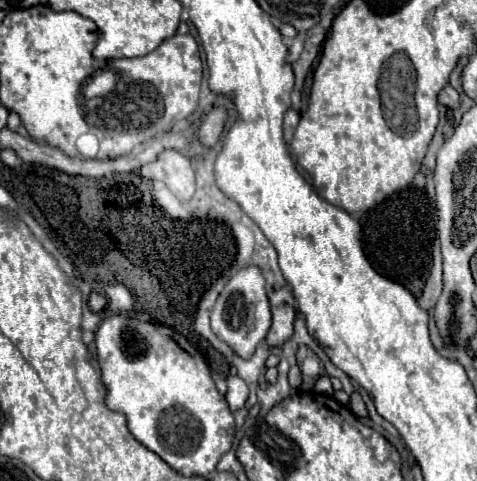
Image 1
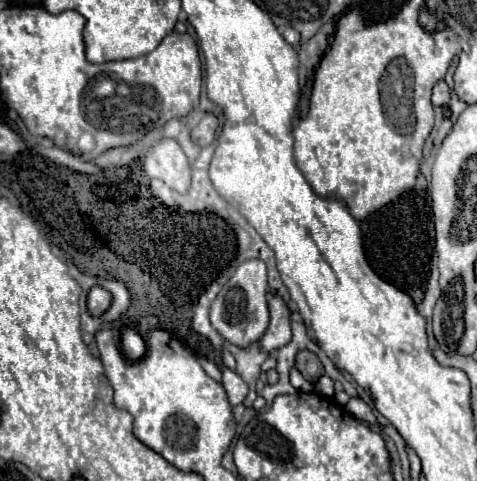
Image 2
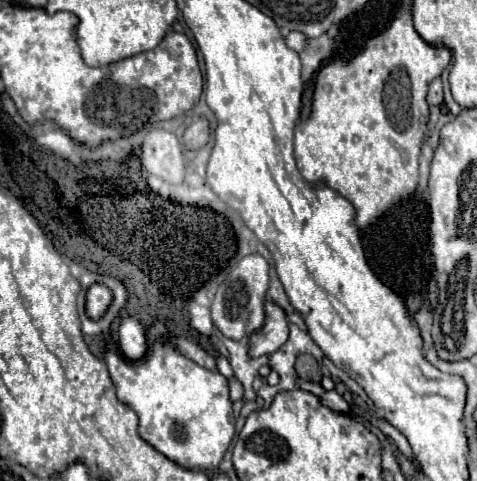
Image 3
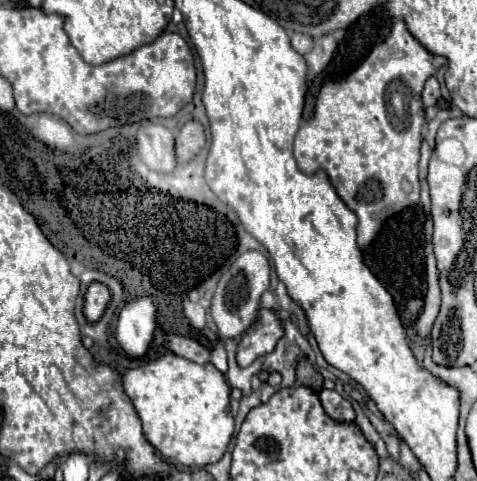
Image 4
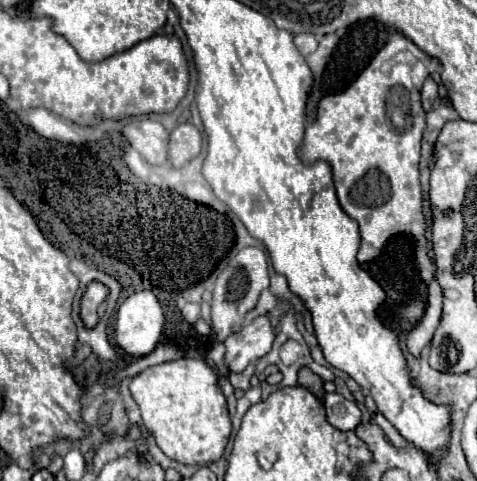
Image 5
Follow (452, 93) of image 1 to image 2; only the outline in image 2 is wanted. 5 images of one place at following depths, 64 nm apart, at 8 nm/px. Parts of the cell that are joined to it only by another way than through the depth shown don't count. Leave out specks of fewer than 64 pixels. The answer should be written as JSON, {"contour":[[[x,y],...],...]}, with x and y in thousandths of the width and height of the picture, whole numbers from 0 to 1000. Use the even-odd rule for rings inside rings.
{"contour":[[[922,166],[914,179],[910,179],[910,187],[906,187],[906,216],[910,220],[939,220],[939,212],[943,212],[943,183],[939,183],[939,175],[931,170],[931,166]]]}

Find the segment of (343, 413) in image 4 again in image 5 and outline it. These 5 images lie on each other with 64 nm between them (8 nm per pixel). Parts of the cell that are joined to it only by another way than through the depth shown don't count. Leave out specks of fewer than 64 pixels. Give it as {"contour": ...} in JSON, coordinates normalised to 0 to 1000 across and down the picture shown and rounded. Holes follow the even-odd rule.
{"contour":[[[709,815],[679,819],[679,848],[688,877],[709,894],[742,894],[755,881],[755,852],[742,836],[717,827]]]}

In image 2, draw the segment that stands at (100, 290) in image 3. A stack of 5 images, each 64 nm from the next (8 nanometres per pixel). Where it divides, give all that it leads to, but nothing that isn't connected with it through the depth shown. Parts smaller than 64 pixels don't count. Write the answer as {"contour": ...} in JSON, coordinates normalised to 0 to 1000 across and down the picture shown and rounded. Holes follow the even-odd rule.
{"contour":[[[197,595],[189,603],[189,611],[184,611],[184,649],[193,657],[210,657],[210,653],[218,653],[231,640],[231,628],[235,628],[231,607],[210,599],[210,595]]]}

